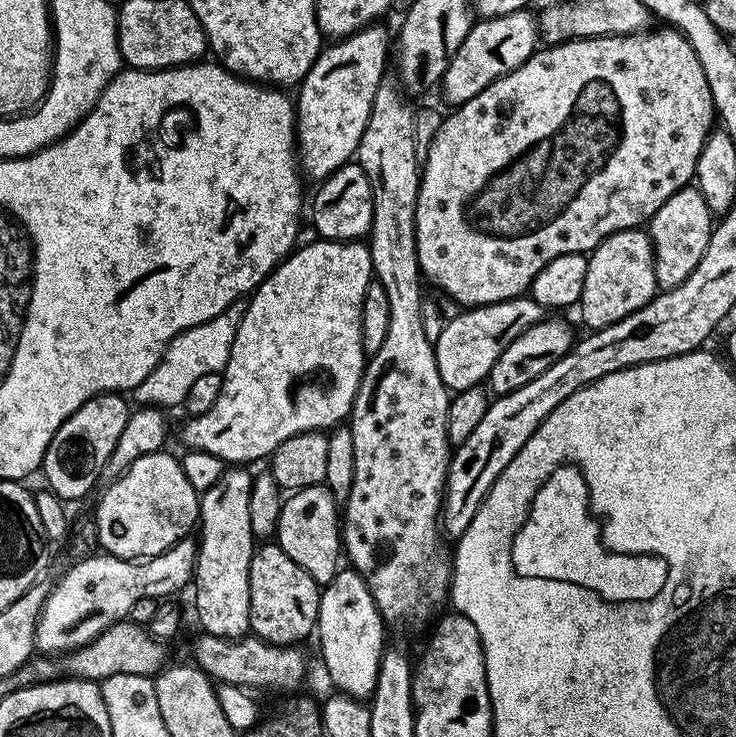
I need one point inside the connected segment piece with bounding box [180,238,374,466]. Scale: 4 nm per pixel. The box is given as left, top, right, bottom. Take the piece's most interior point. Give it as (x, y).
(297, 360)

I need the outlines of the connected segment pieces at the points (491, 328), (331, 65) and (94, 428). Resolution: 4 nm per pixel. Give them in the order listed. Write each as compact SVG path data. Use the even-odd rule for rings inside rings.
M527 295L497 304L482 304L478 308L460 310L453 320L449 319L445 323L442 334L438 334L434 341L438 374L442 382L453 393L483 385L502 350L506 350L506 346L510 346L510 342L514 342L522 330L545 319L545 316L545 308Z
M375 24L331 44L334 45L321 49L314 66L301 80L295 101L298 166L314 182L324 180L355 157L374 96L386 78L384 70L390 60L392 38L382 24Z
M101 392L98 396L92 396L85 404L78 406L78 410L70 414L62 426L58 426L54 438L50 438L42 473L48 479L45 480L47 487L61 500L80 500L92 487L97 487L102 466L106 466L106 458L110 458L128 421L130 404L124 398L118 392Z

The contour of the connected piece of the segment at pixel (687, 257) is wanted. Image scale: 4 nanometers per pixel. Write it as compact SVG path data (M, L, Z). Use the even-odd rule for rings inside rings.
M694 186L679 188L652 215L646 225L647 234L653 246L653 258L656 263L656 278L661 289L677 288L698 266L702 254L712 237L714 217L706 206L706 198Z

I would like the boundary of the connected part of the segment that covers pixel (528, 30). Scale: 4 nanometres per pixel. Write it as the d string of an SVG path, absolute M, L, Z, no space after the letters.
M528 10L511 12L480 18L473 23L462 46L458 46L458 50L450 58L450 66L446 66L442 89L444 88L444 100L448 106L470 102L470 98L474 98L474 94L482 94L482 90L486 90L490 82L510 74L510 70L518 70L522 62L530 59L538 48L538 20L530 13Z

